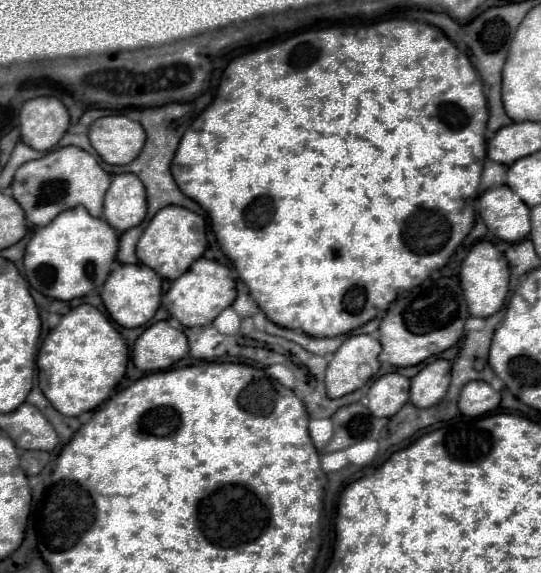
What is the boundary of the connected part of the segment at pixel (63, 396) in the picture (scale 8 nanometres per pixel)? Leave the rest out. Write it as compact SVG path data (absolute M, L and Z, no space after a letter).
M79 305L61 317L59 325L45 337L39 349L39 355L37 355L39 387L57 411L61 411L67 417L77 417L85 411L93 411L97 405L101 405L109 397L117 381L125 375L127 361L129 361L129 349L123 337L119 335L119 331L113 327L113 323L93 305Z

